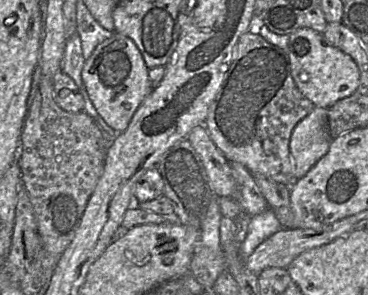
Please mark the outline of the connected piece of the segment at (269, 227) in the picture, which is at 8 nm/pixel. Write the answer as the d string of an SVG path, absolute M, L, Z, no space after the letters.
M271 208L251 216L247 235L239 247L242 257L246 259L261 243L281 228L282 226Z

